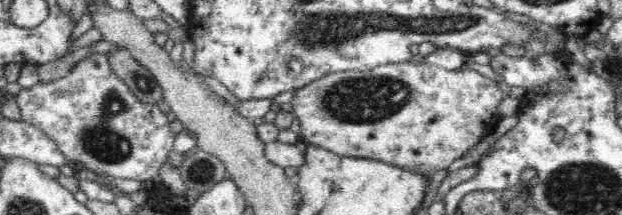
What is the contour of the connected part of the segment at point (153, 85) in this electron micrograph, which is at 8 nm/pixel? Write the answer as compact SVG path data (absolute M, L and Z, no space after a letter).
M121 50L109 58L113 72L127 83L128 88L145 103L157 104L164 101L163 88L155 76L142 67L128 52Z

